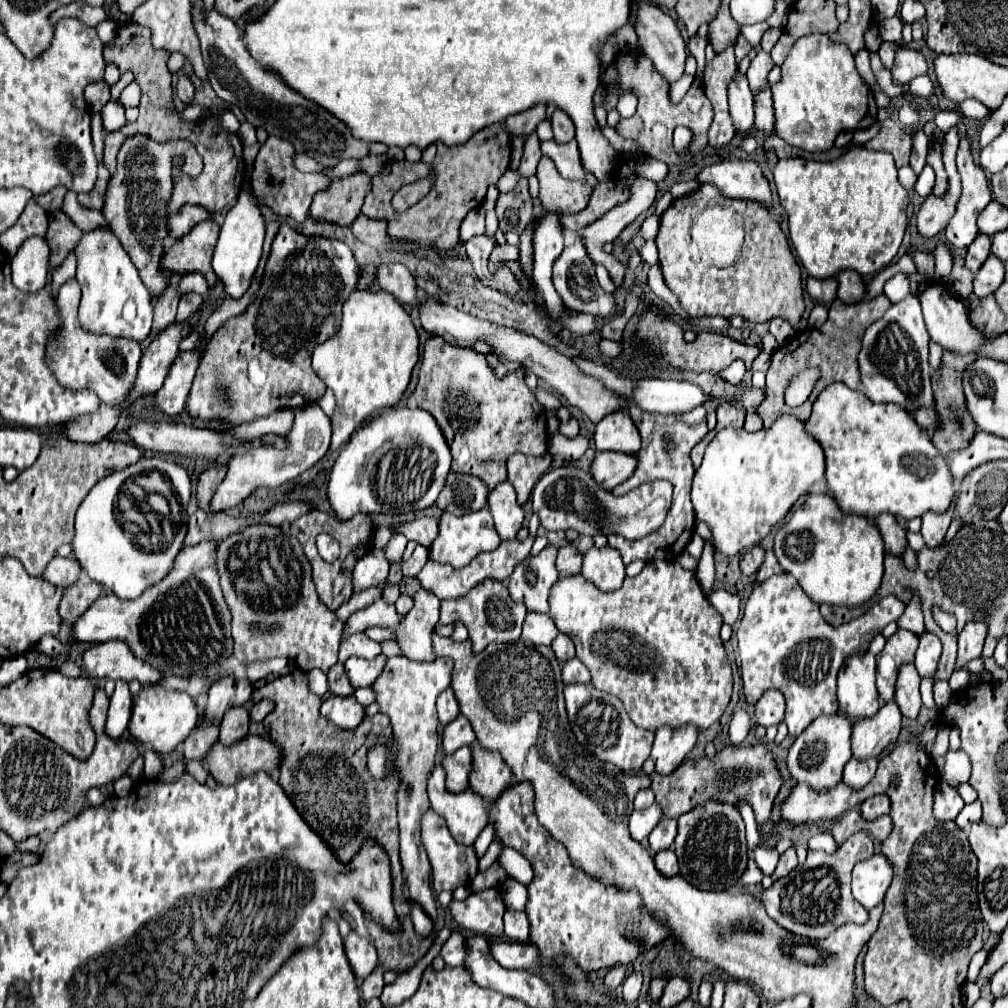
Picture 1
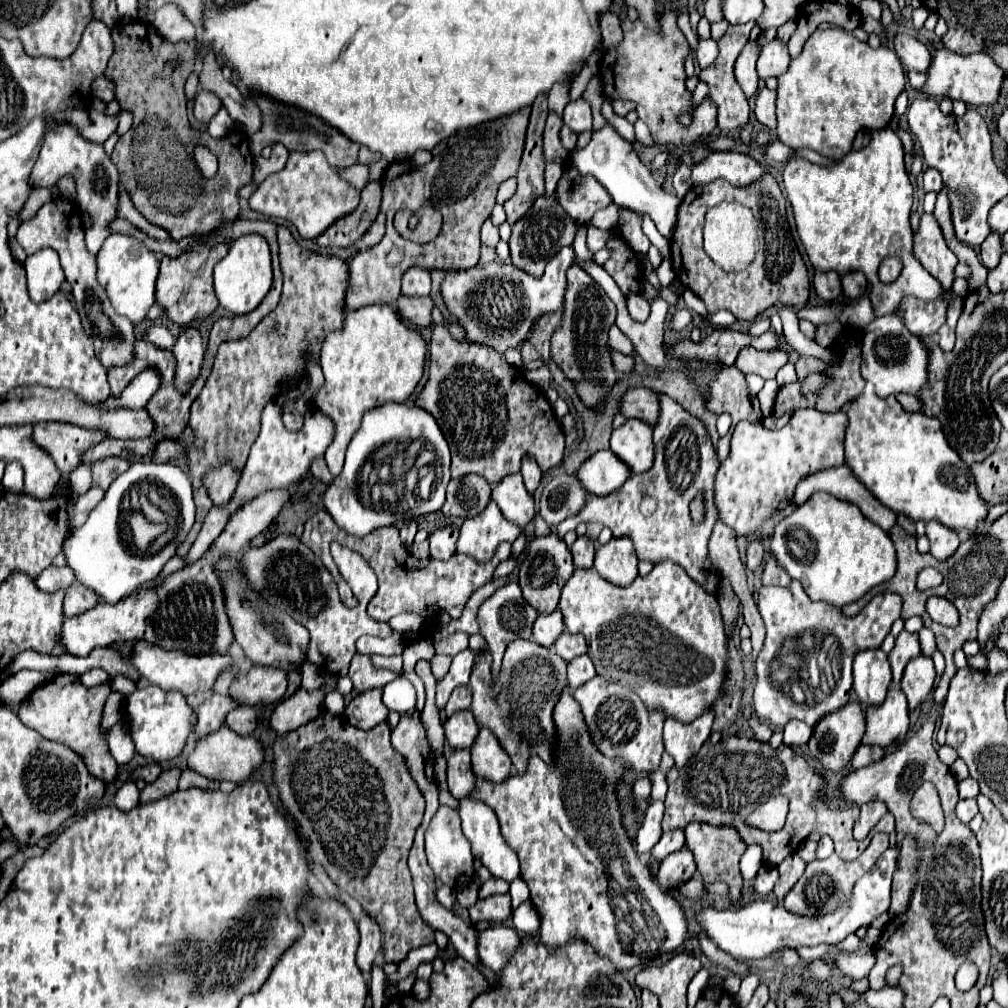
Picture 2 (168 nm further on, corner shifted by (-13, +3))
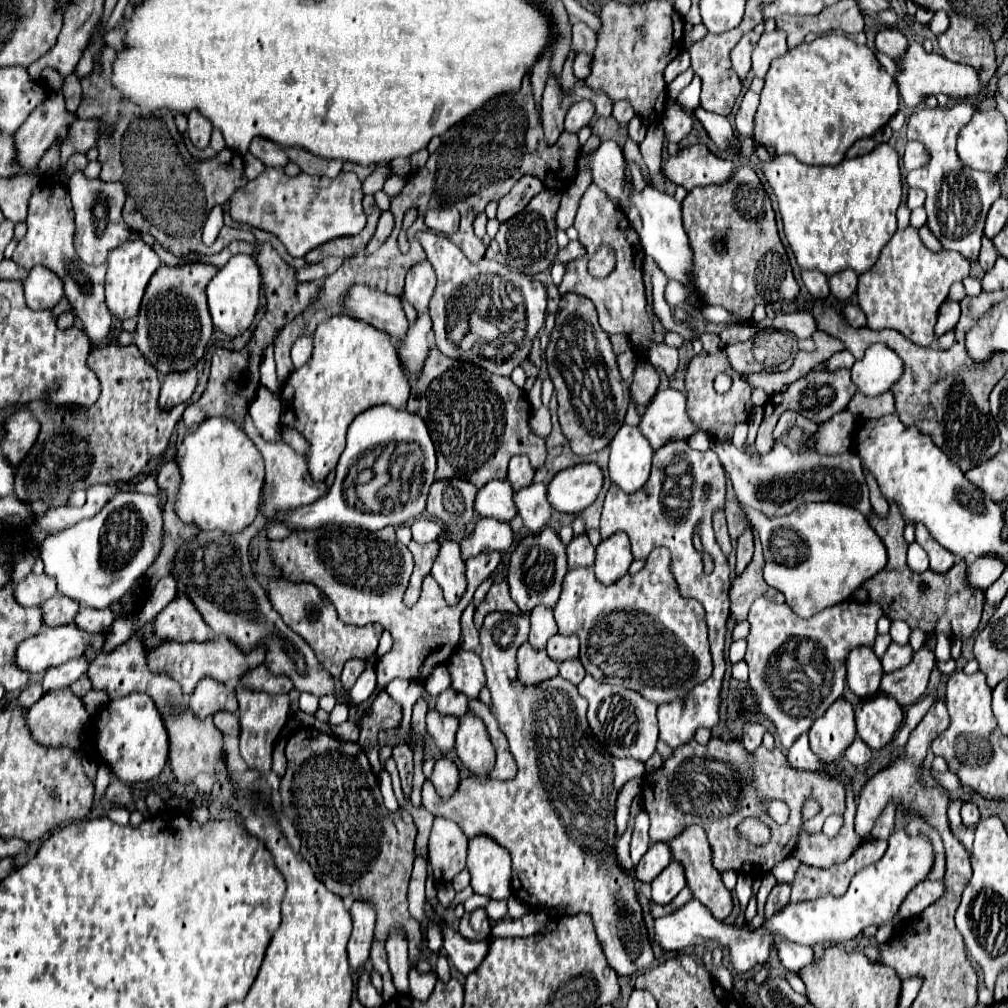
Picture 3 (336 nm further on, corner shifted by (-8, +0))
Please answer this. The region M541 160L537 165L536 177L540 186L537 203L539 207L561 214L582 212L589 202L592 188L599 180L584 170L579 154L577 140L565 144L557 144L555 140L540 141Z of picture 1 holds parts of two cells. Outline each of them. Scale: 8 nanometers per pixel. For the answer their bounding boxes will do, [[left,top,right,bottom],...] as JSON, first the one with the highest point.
[[540,140,599,188],[536,156,592,214]]

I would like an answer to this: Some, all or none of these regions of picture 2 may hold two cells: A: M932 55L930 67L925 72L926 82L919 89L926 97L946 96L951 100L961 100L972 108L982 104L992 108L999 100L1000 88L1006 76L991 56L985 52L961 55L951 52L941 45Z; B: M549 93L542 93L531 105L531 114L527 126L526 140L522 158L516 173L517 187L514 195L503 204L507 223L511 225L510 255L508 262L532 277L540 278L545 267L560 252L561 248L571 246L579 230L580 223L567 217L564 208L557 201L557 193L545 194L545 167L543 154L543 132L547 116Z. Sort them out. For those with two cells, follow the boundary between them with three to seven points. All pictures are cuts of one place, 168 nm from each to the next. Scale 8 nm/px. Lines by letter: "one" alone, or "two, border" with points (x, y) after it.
A: one
B: two, border (544, 194), (540, 195), (533, 202), (524, 215), (510, 224)

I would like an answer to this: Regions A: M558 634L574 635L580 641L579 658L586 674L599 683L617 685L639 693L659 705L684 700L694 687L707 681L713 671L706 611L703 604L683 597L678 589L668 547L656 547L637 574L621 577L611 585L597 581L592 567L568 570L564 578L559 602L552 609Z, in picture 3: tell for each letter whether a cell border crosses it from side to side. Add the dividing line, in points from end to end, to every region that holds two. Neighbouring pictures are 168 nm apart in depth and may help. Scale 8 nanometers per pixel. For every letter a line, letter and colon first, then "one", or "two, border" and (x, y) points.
A: one

